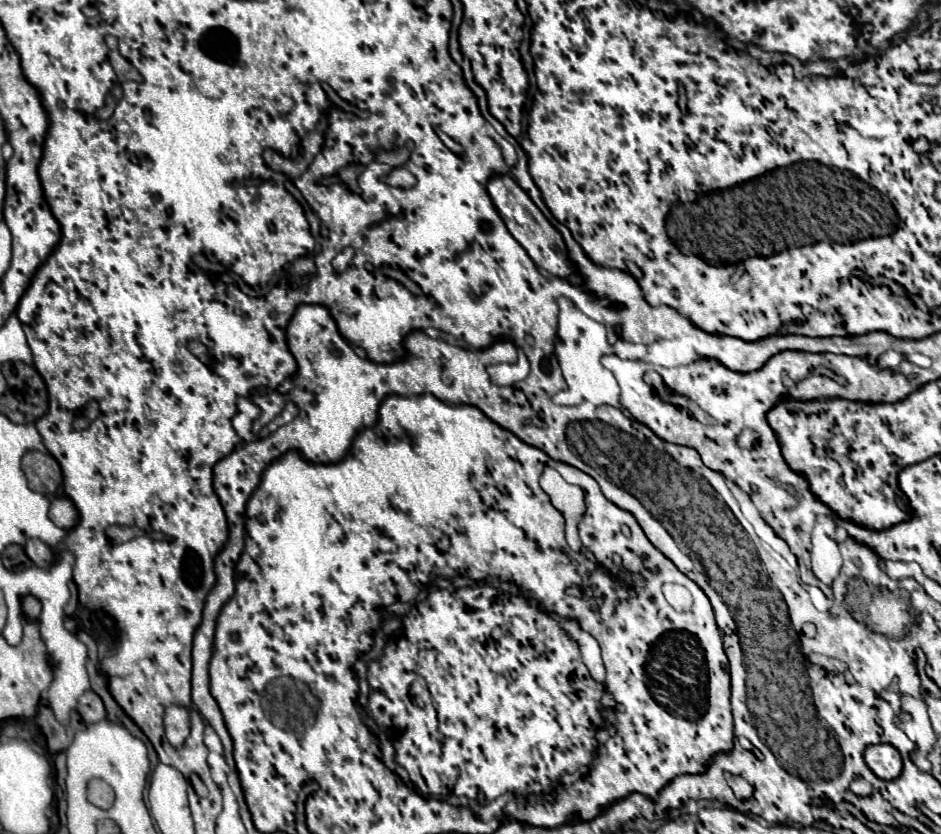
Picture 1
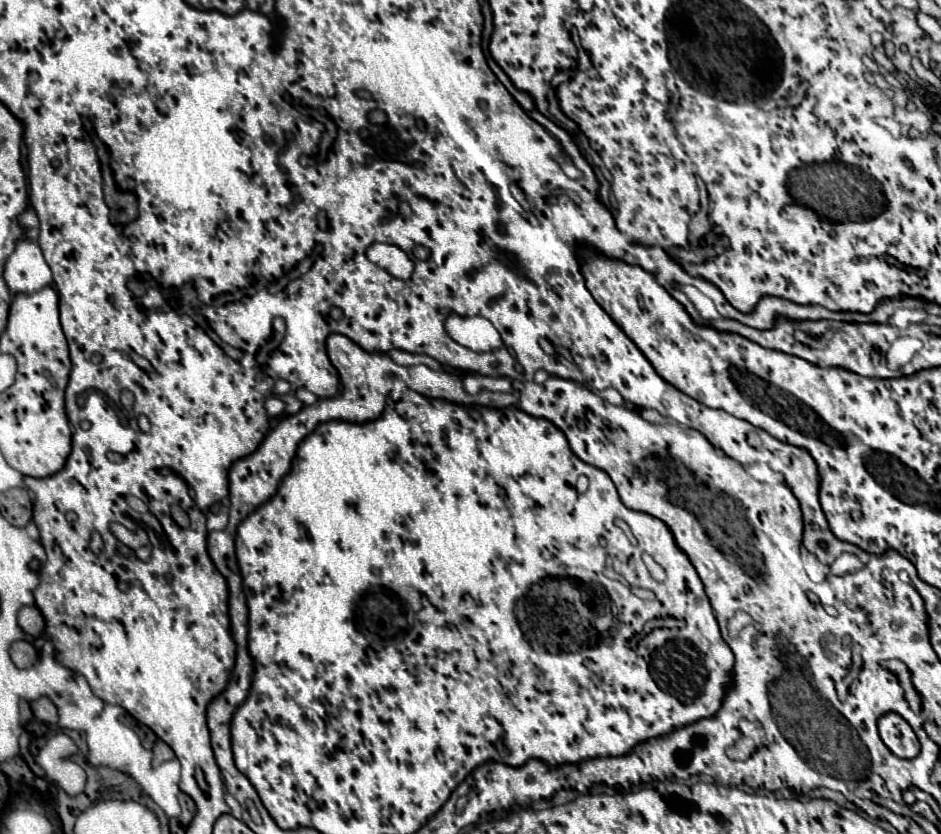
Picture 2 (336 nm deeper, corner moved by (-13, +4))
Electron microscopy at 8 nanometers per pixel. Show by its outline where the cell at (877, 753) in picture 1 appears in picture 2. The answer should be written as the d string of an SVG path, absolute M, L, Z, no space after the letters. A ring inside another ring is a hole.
M887 713L879 717L879 735L883 743L901 759L917 757L921 745L911 725L897 713Z

